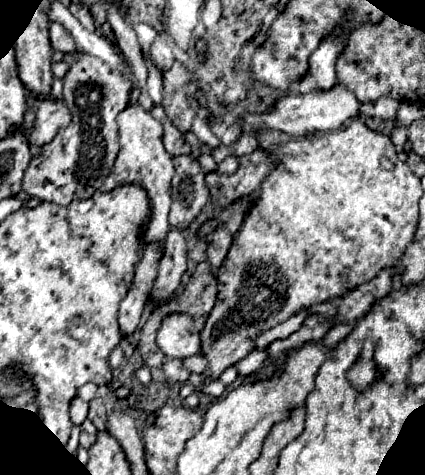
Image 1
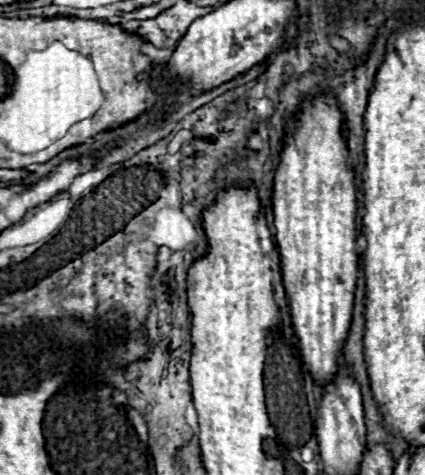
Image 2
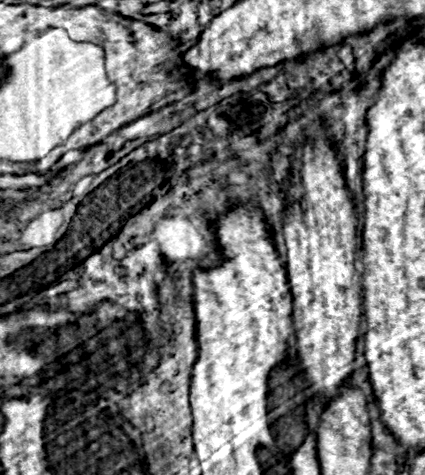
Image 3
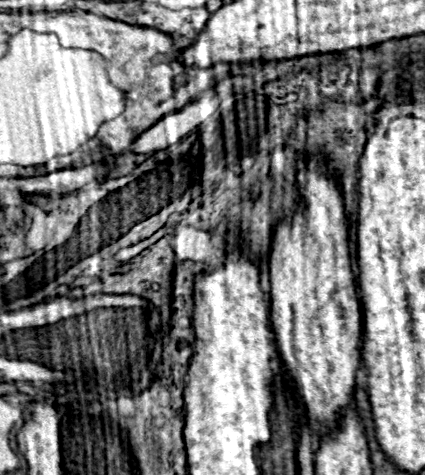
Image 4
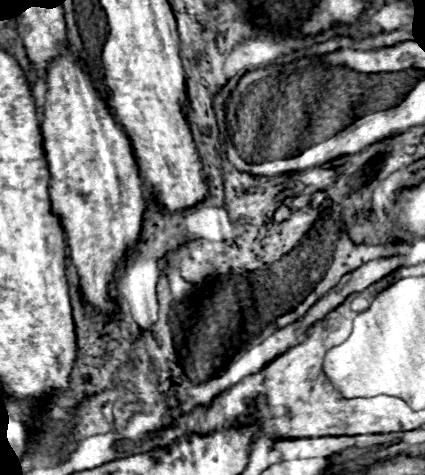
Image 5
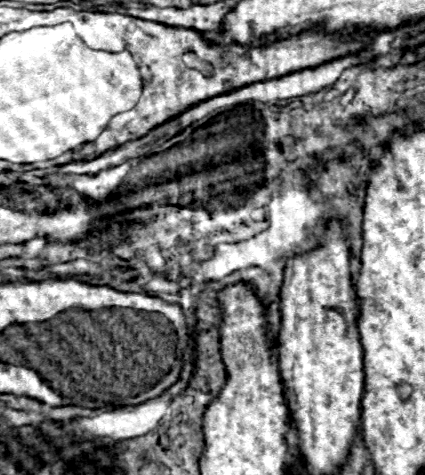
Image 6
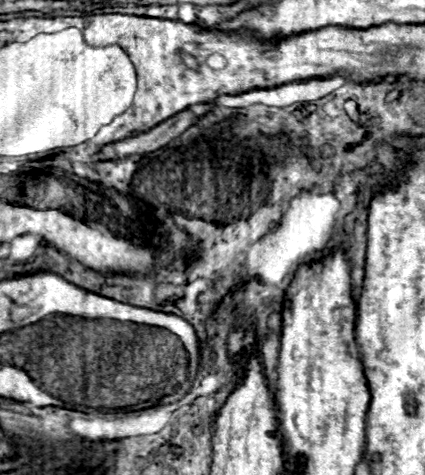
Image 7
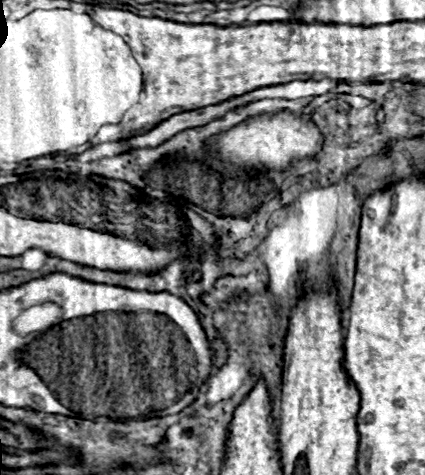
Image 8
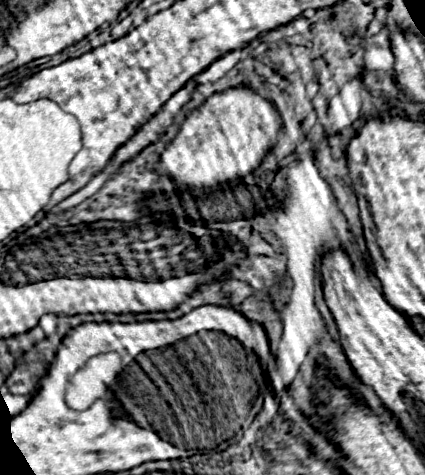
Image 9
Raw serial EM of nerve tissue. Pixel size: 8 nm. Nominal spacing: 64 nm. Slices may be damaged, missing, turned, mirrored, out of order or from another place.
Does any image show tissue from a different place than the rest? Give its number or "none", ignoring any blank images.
1

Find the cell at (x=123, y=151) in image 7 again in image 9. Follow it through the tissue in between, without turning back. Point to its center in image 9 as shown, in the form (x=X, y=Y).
(x=153, y=130)

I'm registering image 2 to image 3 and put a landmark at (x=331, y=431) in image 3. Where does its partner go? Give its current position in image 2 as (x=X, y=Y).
(x=330, y=436)

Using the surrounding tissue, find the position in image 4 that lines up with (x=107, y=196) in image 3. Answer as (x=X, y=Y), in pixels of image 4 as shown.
(x=117, y=202)

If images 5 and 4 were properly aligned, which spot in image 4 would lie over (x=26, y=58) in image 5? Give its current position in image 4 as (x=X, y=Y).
(x=368, y=462)

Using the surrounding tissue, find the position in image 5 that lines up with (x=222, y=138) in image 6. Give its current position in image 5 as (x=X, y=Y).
(x=219, y=335)

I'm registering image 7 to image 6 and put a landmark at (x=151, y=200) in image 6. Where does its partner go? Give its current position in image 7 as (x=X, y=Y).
(x=153, y=208)

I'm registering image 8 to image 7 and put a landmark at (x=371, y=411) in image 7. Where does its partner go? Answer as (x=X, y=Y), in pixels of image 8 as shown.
(x=361, y=406)

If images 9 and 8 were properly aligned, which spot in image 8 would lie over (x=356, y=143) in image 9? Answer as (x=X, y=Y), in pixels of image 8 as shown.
(x=379, y=210)

